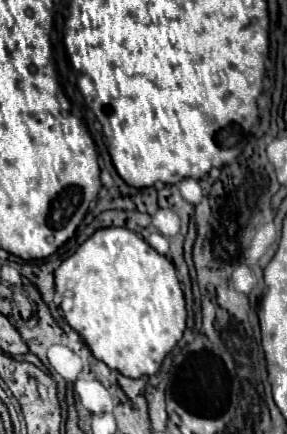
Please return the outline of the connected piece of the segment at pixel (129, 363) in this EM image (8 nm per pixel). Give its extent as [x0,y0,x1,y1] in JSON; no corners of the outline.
[55,228,187,378]

